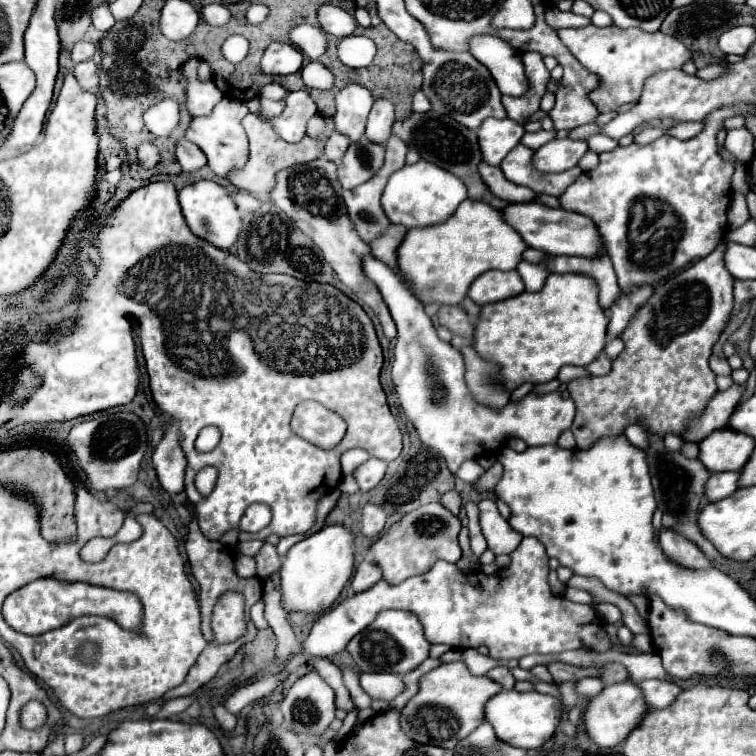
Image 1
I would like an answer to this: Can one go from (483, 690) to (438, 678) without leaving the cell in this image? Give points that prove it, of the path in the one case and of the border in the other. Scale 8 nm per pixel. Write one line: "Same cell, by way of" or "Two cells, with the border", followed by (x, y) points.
Same cell, by way of (461, 681)

